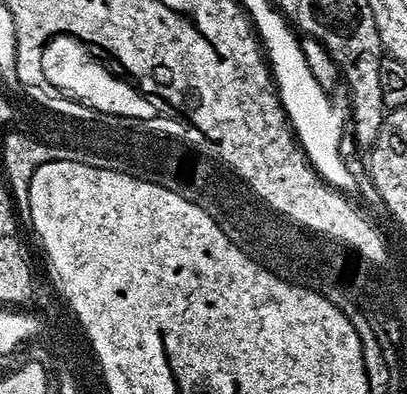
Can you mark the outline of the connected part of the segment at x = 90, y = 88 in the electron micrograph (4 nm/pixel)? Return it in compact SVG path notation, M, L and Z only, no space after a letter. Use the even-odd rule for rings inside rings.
M45 40L43 44L25 44L25 50L39 50L39 68L43 74L43 82L47 82L47 88L55 88L67 98L87 106L93 107L101 113L118 114L123 117L163 118L163 112L155 113L155 108L149 100L141 100L135 92L131 92L121 82L113 80L109 74L105 74L99 66L87 64L85 54L81 48L77 48L71 40Z

